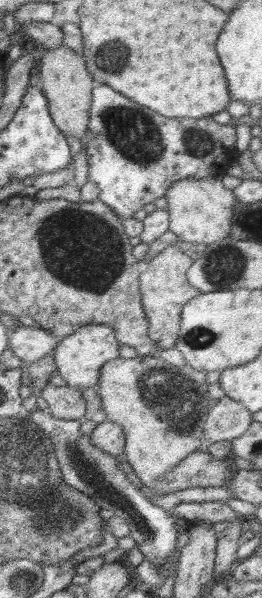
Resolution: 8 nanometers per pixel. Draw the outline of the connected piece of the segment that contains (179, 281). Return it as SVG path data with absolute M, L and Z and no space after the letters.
M172 244L146 262L144 272L139 276L142 305L149 322L147 333L160 350L175 346L179 337L182 310L192 298L197 298L201 294L187 280L187 271L192 264L192 258L183 252L180 245Z

